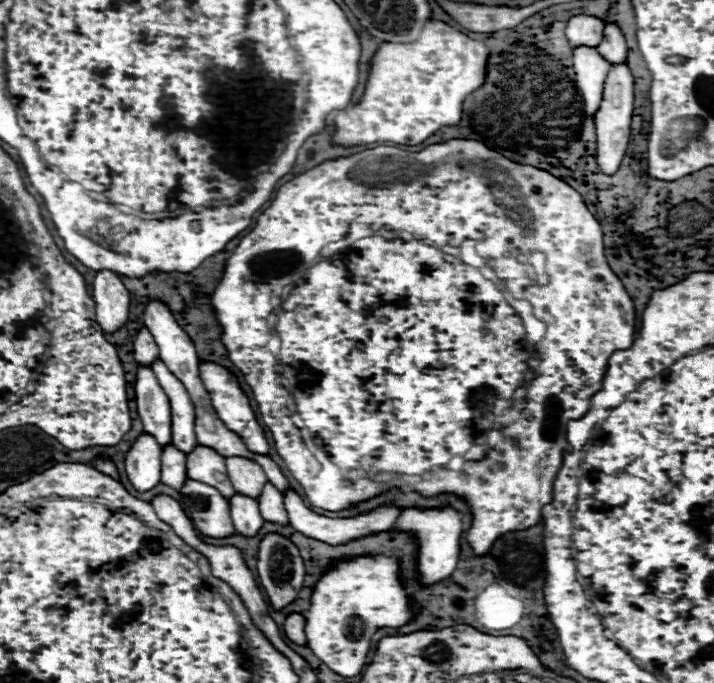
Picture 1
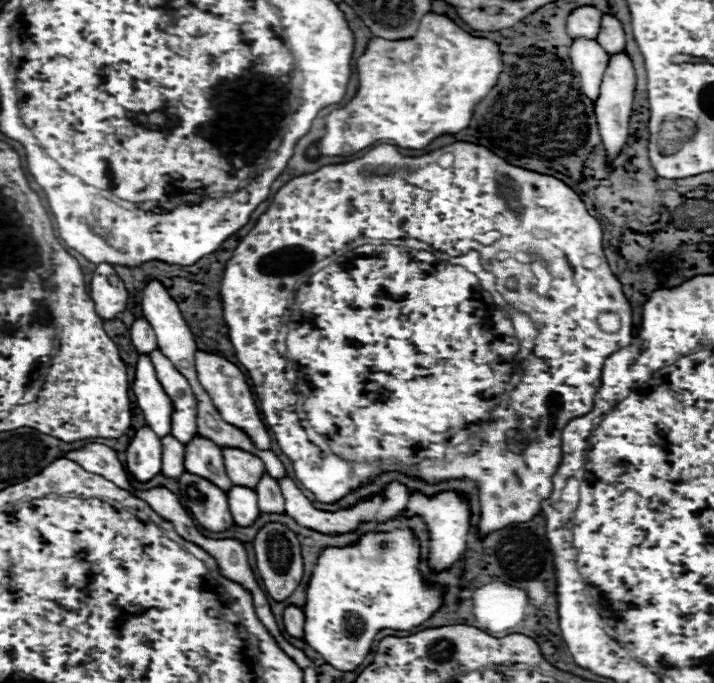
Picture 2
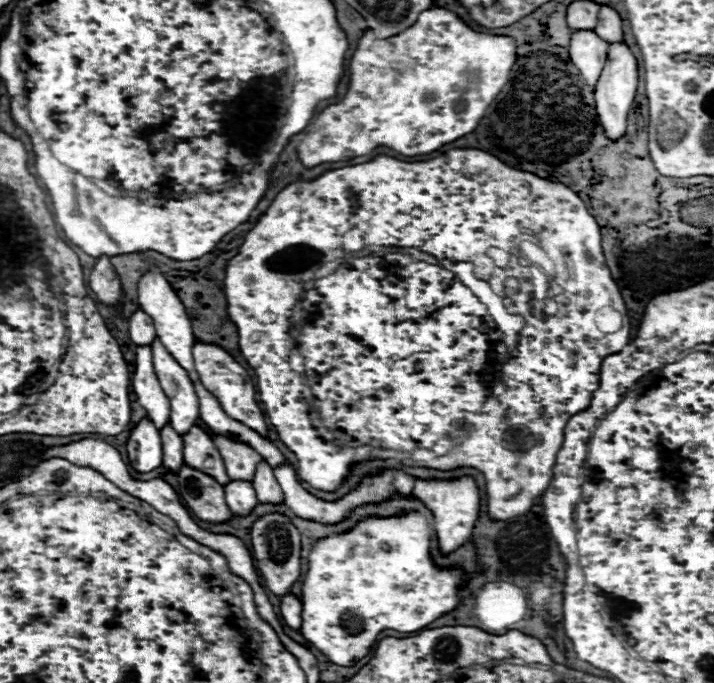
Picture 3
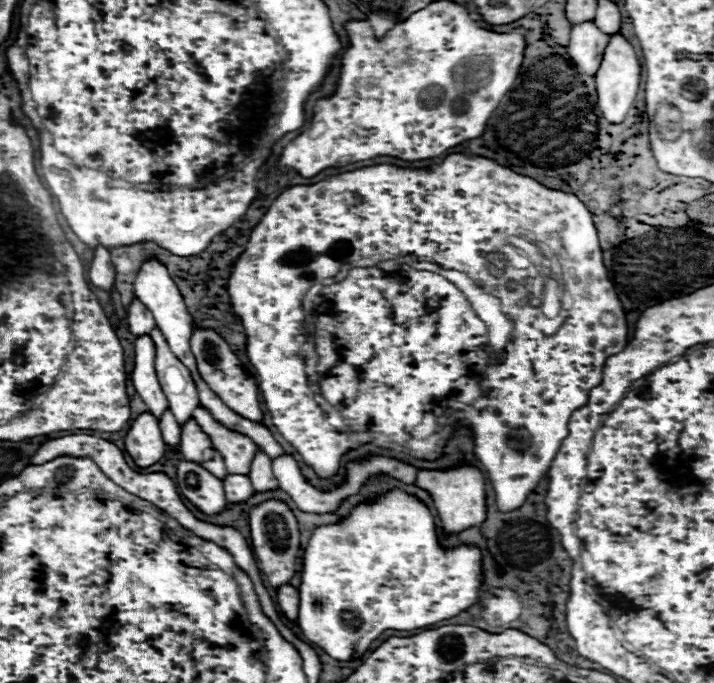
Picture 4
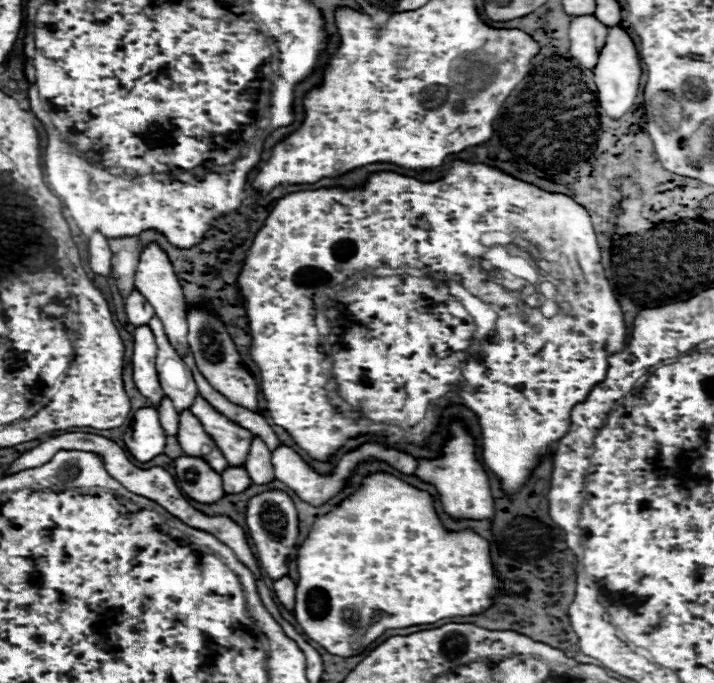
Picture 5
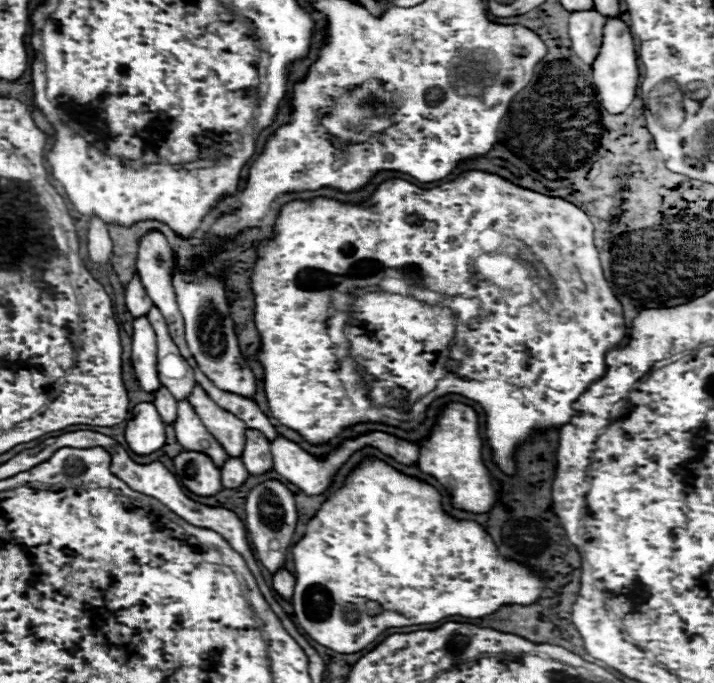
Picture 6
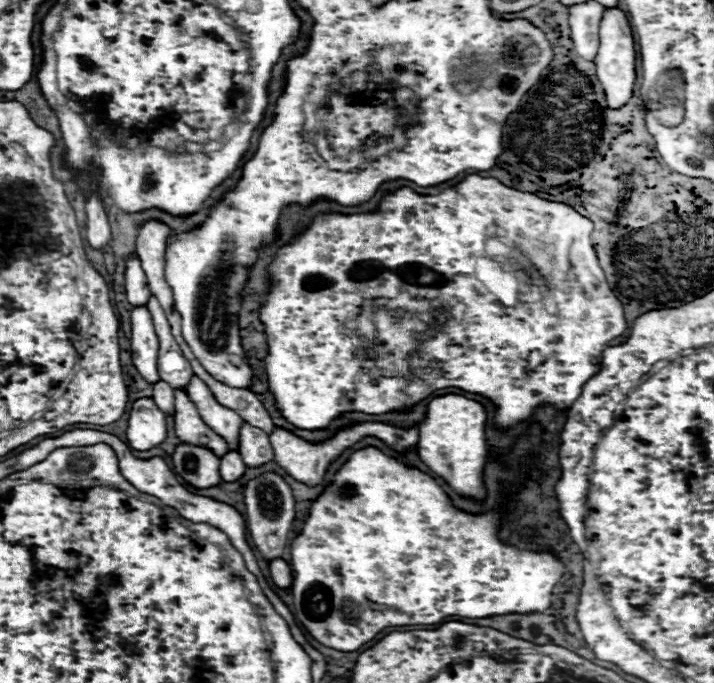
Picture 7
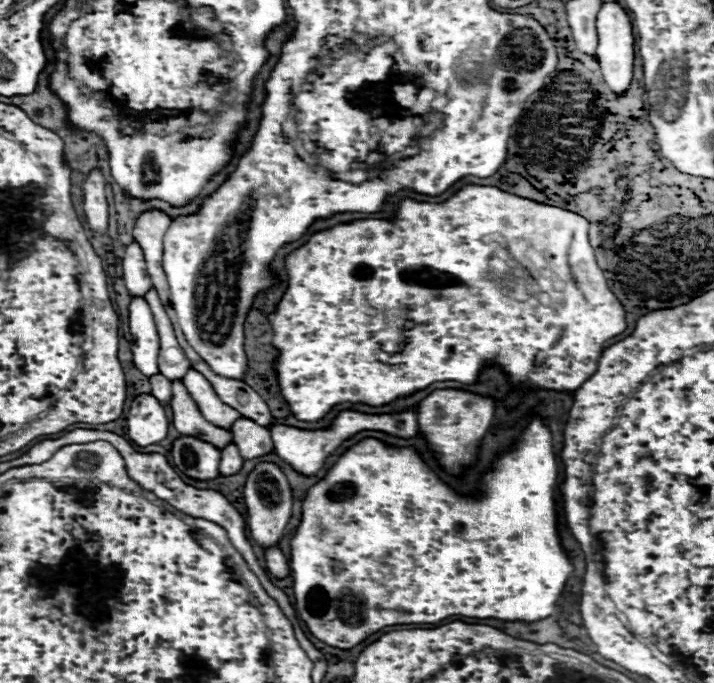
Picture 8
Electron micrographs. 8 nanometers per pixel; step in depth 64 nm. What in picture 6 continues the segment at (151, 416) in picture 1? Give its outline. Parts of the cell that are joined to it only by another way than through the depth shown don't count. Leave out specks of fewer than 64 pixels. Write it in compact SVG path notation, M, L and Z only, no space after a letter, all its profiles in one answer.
M148 318L134 320L132 334L132 366L136 372L136 380L142 390L154 394L160 388L158 372L156 372L156 336L148 322Z

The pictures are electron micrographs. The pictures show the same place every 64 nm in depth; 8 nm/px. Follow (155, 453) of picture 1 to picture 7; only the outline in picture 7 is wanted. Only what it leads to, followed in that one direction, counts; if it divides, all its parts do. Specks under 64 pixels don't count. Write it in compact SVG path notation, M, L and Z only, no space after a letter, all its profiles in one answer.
M140 398L132 404L128 428L126 428L126 438L128 438L130 448L134 448L134 450L150 450L166 440L166 416L156 408L152 398Z

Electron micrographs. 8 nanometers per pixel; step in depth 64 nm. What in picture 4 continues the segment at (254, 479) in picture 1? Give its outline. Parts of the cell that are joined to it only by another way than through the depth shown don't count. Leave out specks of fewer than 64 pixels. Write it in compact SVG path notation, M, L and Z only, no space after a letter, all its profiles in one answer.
M196 408L194 414L196 424L210 436L212 446L216 446L216 450L222 454L224 462L226 462L226 470L230 474L250 474L250 464L256 456L256 446L252 444L252 440L248 440L246 436L240 436L238 432L228 432L228 428L220 428L220 424L216 424L208 412L204 412L204 408Z

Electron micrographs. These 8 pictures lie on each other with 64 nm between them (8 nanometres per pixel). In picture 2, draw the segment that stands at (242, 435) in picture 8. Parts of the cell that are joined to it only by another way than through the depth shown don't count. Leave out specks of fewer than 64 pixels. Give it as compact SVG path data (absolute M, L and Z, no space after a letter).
M268 474L262 476L260 484L256 486L256 494L258 494L258 508L260 508L260 512L284 514L284 498L282 498L280 486Z

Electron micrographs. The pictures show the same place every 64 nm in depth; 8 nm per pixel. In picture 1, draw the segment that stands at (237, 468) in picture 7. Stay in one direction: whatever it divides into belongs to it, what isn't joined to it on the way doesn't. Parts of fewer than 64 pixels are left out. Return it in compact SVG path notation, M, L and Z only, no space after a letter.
M240 494L232 496L230 512L232 512L234 530L242 536L256 536L264 524L264 518L260 516L258 510L258 502L248 496L240 496Z

